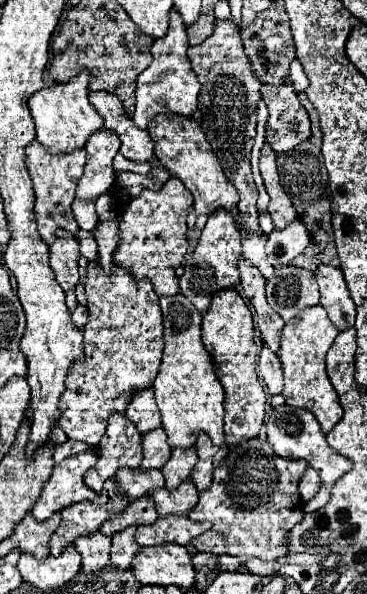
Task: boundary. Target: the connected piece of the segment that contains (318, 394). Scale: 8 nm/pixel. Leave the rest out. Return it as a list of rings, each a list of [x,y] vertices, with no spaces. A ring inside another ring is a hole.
[[[321,305],[307,307],[295,319],[285,323],[281,331],[281,347],[277,351],[277,357],[281,359],[285,371],[283,395],[287,399],[287,405],[311,411],[317,417],[323,433],[329,433],[341,419],[339,397],[325,373],[325,353],[331,347],[337,333],[339,331],[333,327]]]

